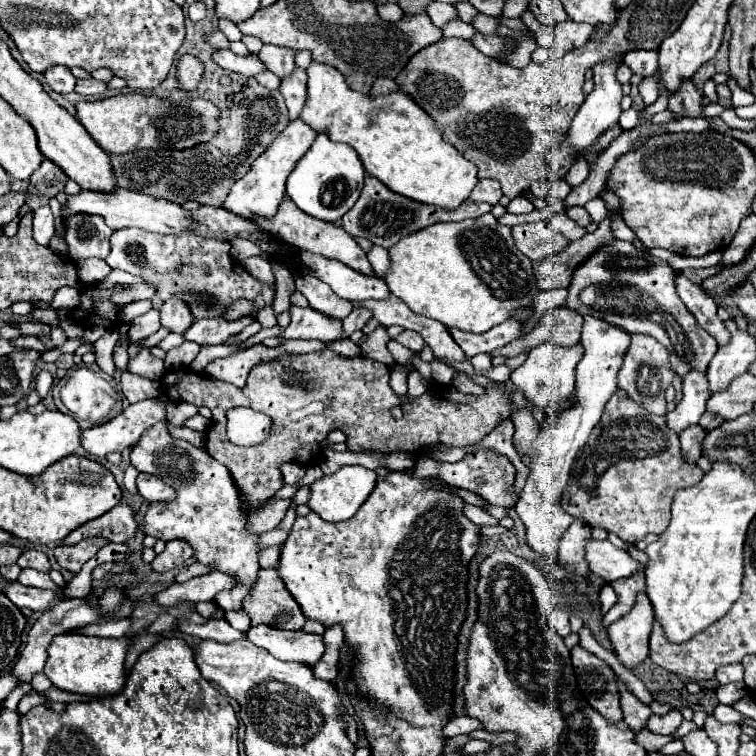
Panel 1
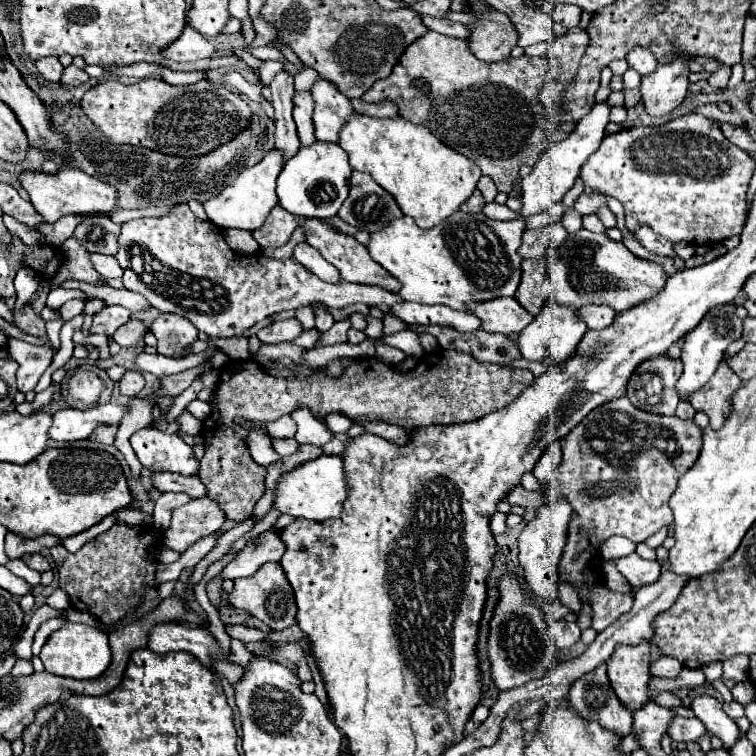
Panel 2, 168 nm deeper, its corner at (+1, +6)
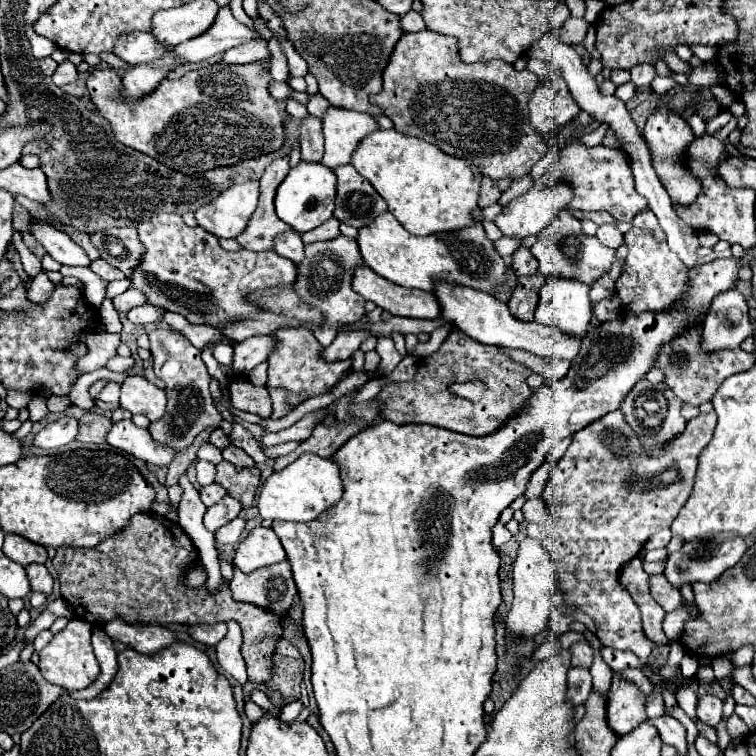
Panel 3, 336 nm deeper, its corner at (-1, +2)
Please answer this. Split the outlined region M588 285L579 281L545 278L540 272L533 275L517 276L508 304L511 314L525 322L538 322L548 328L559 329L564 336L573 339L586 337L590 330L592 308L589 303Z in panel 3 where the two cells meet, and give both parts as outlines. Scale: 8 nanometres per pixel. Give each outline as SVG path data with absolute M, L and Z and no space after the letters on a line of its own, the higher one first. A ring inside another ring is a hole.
M540 272L533 275L517 276L508 304L511 314L525 322L533 322L539 303L539 291L546 281Z
M546 278L539 291L539 303L534 313L534 321L548 328L559 329L564 336L573 339L586 337L590 330L592 308L589 303L588 285L579 281Z

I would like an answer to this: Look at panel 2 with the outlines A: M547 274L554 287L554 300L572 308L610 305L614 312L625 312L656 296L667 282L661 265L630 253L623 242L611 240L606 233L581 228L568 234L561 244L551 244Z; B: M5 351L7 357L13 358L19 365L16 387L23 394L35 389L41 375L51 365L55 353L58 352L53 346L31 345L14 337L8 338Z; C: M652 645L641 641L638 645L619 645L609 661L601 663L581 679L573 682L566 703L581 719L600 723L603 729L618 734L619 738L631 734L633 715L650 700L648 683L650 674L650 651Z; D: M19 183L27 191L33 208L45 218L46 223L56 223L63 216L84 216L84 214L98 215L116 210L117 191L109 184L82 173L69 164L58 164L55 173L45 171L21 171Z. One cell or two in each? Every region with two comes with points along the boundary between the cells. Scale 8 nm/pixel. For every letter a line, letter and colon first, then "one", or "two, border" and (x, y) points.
A: one
B: one
C: two, border (606, 663), (606, 674), (613, 693), (631, 712)
D: one

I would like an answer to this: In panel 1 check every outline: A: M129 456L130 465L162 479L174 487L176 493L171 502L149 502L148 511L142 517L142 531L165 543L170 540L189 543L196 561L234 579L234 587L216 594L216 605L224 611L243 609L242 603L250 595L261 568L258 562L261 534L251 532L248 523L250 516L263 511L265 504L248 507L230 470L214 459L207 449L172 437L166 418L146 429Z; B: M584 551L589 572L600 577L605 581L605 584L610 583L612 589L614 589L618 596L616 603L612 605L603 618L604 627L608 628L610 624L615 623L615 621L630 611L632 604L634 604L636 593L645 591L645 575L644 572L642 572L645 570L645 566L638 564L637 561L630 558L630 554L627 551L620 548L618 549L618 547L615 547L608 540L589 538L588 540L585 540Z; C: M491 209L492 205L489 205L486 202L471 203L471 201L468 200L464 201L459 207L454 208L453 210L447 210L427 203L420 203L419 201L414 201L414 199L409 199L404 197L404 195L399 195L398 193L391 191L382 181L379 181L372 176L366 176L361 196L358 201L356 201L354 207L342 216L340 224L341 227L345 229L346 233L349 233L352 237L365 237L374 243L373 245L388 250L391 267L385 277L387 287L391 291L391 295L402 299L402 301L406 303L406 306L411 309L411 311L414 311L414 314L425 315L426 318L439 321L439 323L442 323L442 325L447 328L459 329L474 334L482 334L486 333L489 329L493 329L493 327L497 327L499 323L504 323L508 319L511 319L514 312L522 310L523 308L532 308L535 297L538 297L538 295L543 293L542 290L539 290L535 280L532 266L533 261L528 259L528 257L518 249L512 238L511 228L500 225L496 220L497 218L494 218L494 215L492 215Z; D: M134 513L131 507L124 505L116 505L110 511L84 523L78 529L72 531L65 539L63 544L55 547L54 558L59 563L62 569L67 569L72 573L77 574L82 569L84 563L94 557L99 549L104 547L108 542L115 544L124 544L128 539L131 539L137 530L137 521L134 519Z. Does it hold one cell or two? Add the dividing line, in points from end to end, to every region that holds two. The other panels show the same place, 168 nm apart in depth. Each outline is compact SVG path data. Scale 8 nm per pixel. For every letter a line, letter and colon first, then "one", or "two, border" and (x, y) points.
A: one
B: two, border (641, 571), (638, 569), (627, 577), (616, 578), (611, 584)
C: two, border (490, 212), (457, 221), (435, 222), (404, 236), (388, 250)
D: two, border (109, 541), (100, 536), (90, 536), (73, 544), (63, 544)

